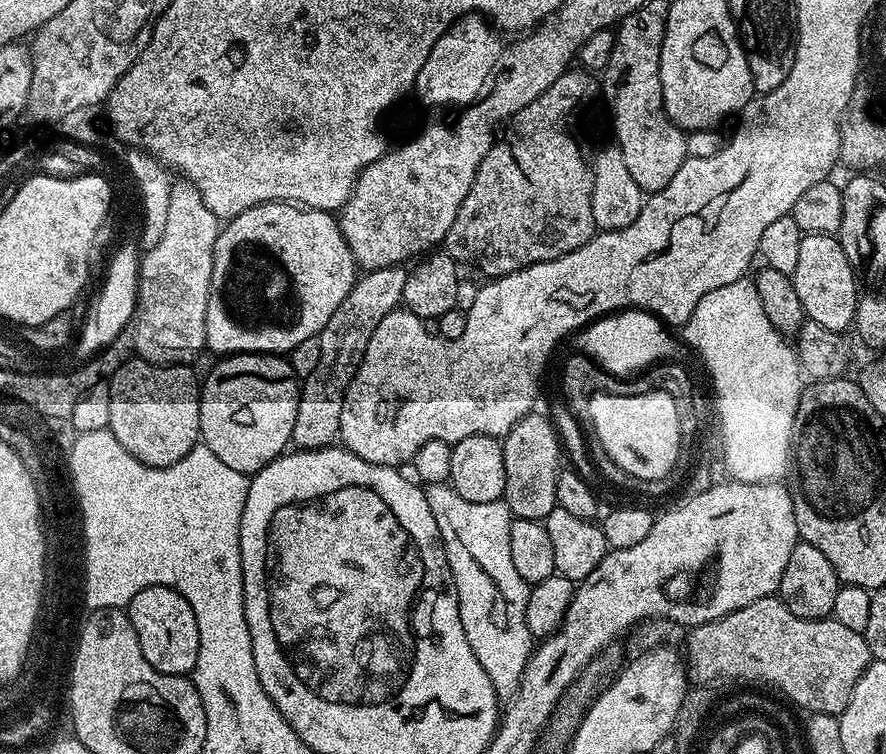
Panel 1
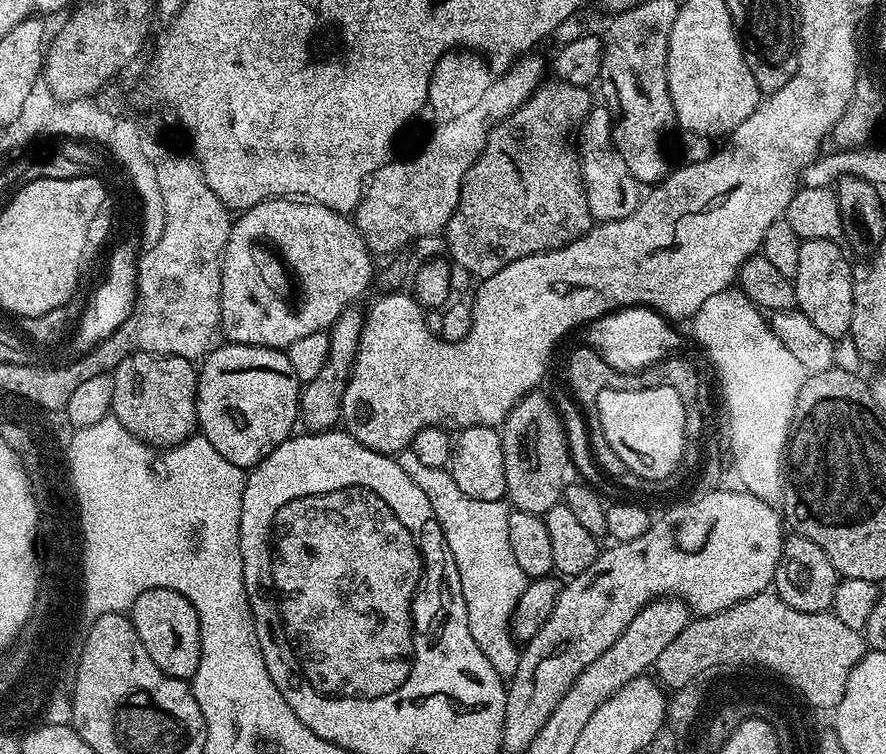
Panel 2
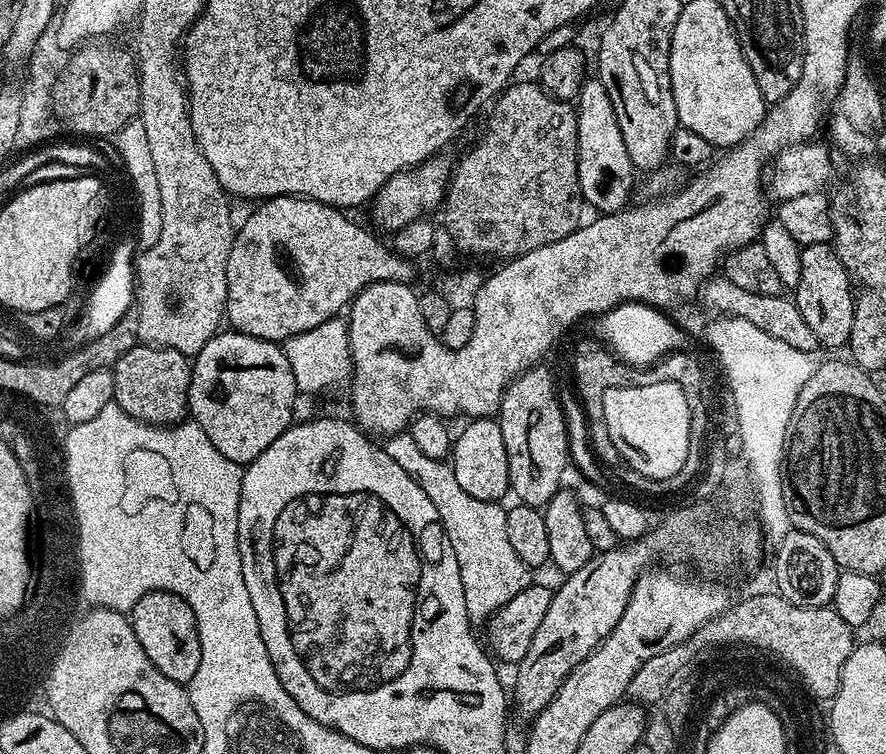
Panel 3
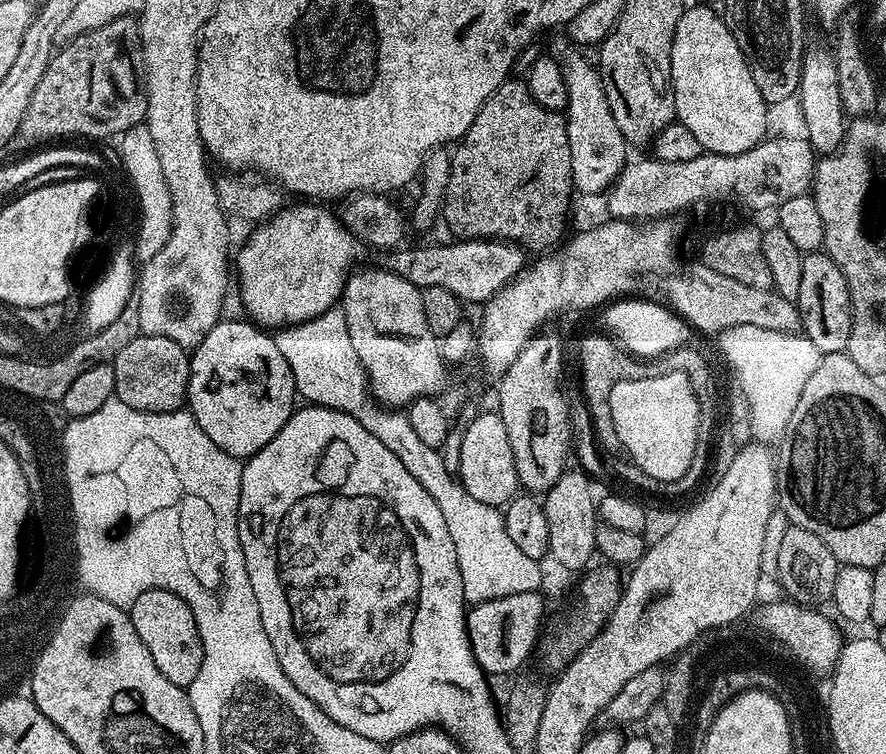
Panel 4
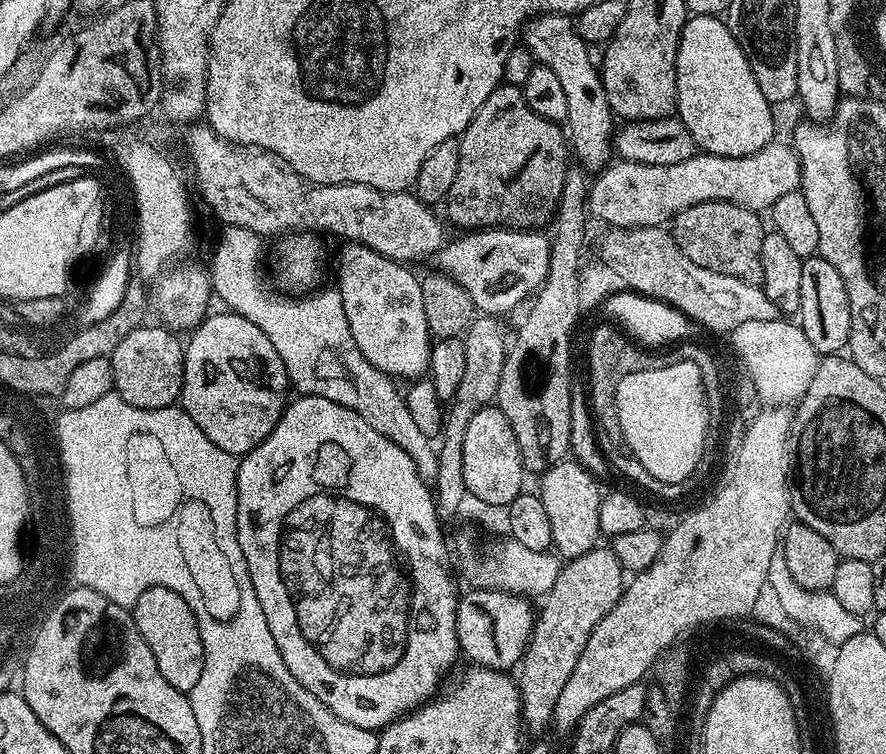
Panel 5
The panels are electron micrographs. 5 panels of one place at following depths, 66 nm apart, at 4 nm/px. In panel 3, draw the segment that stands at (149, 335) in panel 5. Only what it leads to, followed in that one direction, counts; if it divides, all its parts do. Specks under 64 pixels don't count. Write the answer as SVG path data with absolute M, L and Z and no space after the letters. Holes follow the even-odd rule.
M137 343L136 347L122 354L114 366L114 403L126 415L147 424L179 424L189 415L188 391L191 377L189 357L183 356L178 350Z

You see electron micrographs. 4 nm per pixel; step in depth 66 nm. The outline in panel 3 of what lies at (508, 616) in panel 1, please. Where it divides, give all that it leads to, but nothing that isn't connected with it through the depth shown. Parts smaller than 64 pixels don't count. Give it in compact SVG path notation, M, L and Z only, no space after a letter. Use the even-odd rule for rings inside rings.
M410 434L387 437L382 446L386 454L390 454L390 458L394 458L394 462L398 462L398 466L422 486L426 498L434 502L434 510L438 510L438 518L444 523L444 533L450 538L450 546L454 546L454 558L458 558L462 590L466 594L466 614L473 625L483 625L530 583L529 569L525 568L522 558L514 554L510 537L506 535L505 505L495 500L470 498L470 494L458 486L451 463L447 459L435 460L422 454L418 442L414 442Z

